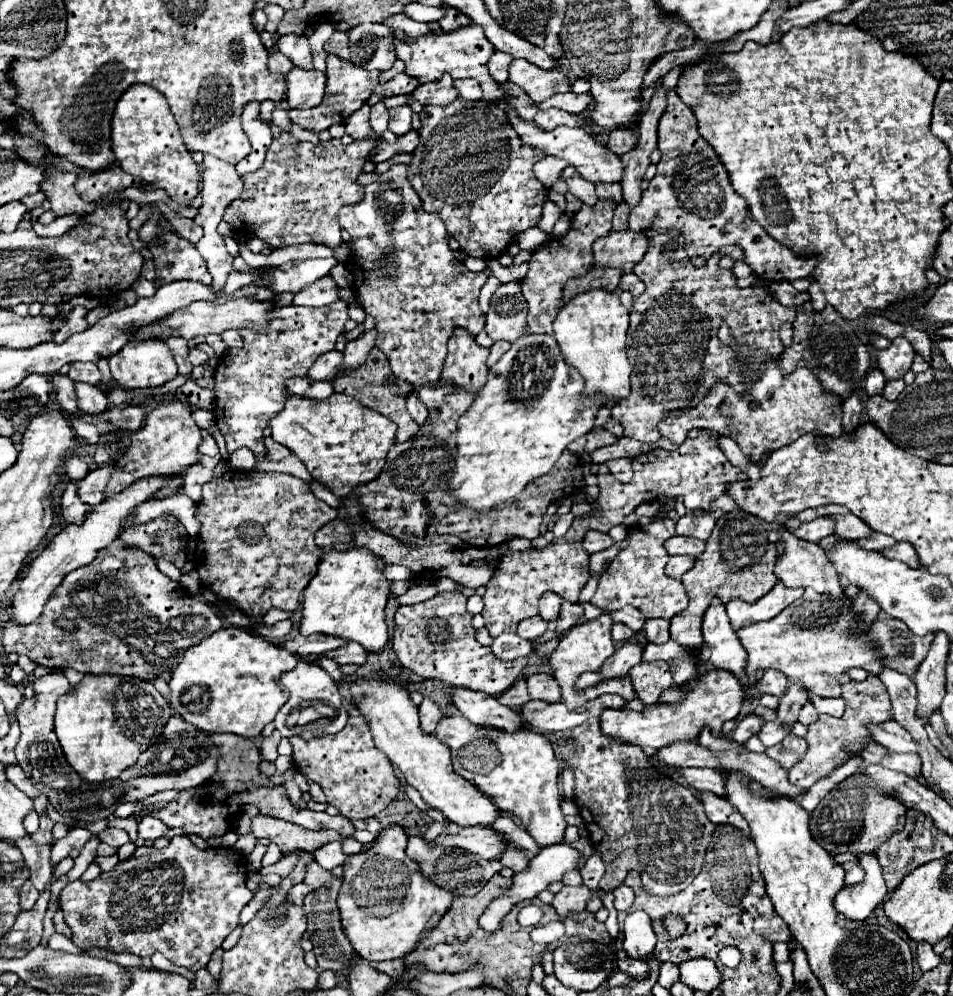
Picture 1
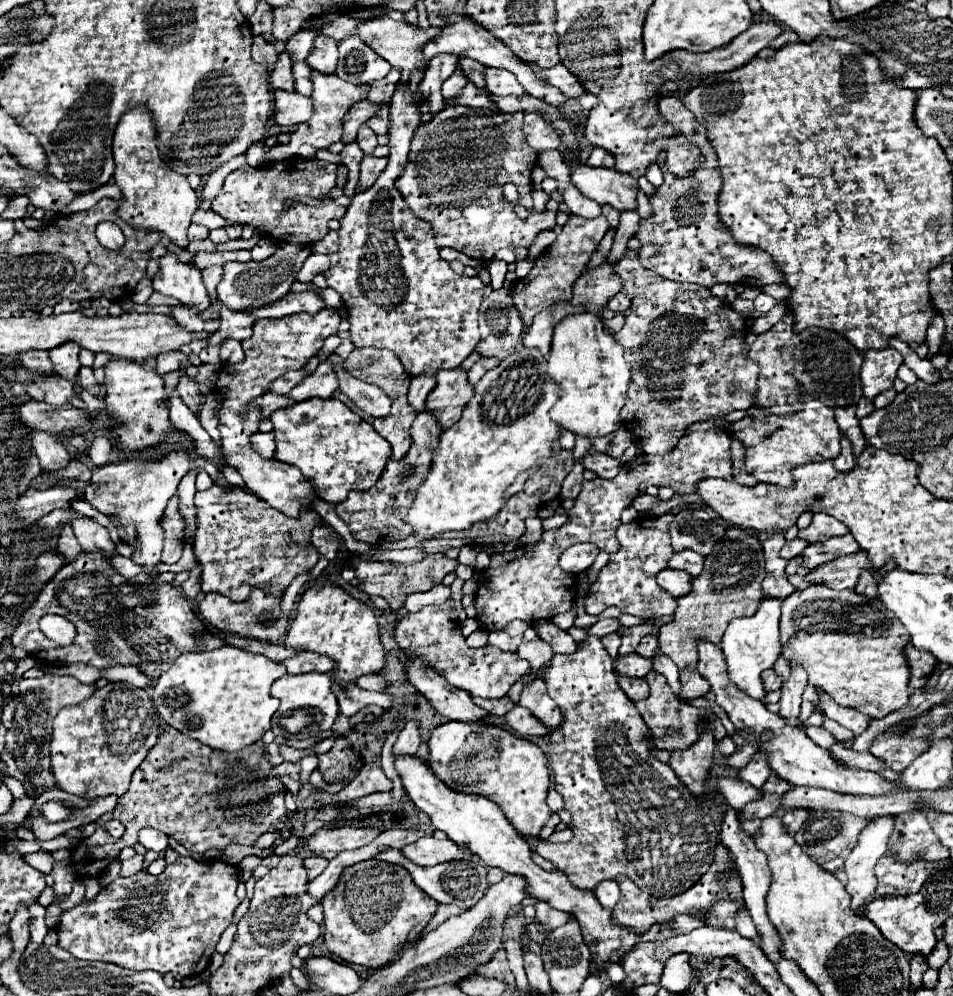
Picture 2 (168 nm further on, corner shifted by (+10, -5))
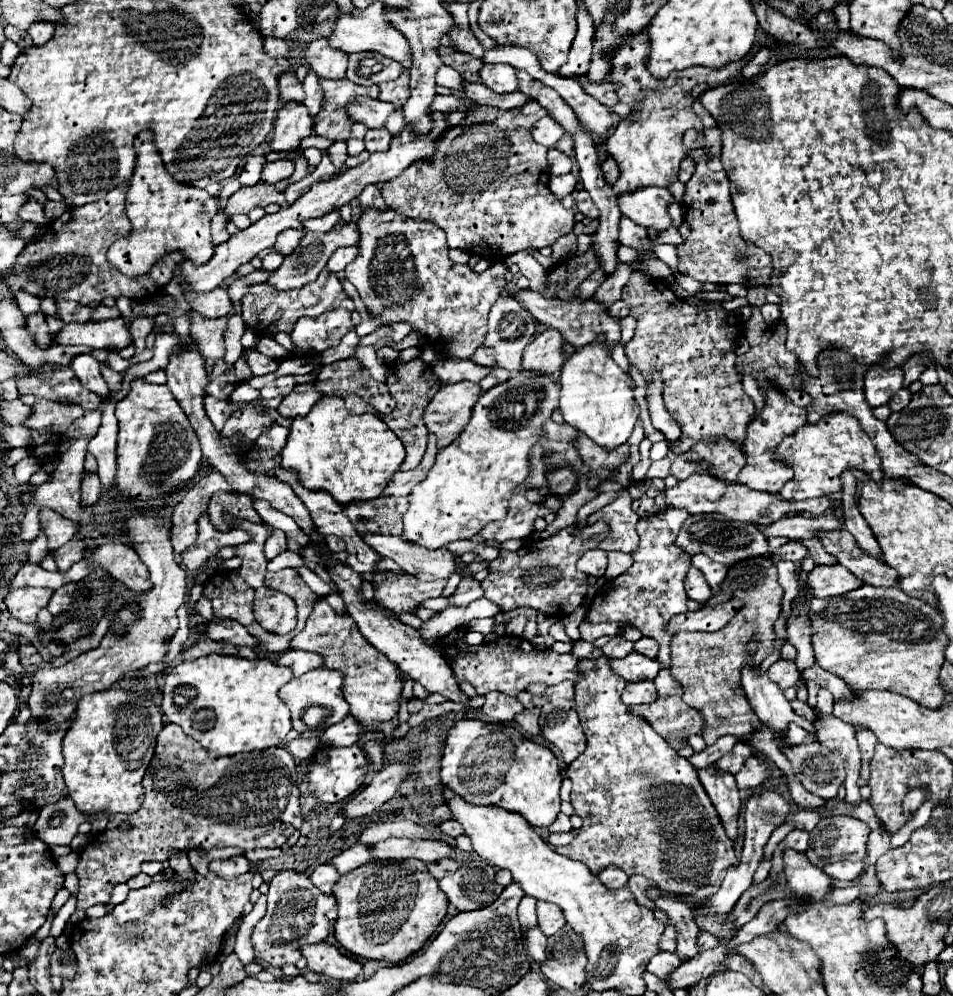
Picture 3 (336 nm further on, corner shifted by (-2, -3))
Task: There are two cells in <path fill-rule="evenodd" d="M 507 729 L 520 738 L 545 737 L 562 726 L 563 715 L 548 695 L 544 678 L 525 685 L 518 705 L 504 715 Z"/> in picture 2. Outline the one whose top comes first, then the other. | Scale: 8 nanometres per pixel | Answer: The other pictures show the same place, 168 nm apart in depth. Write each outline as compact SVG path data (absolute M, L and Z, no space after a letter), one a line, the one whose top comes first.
M538 678L524 686L518 705L529 709L529 712L548 728L549 733L556 732L562 726L563 715L555 701L548 695L544 678Z
M514 705L513 709L504 715L507 729L520 738L545 737L549 735L548 728L529 712L529 709Z

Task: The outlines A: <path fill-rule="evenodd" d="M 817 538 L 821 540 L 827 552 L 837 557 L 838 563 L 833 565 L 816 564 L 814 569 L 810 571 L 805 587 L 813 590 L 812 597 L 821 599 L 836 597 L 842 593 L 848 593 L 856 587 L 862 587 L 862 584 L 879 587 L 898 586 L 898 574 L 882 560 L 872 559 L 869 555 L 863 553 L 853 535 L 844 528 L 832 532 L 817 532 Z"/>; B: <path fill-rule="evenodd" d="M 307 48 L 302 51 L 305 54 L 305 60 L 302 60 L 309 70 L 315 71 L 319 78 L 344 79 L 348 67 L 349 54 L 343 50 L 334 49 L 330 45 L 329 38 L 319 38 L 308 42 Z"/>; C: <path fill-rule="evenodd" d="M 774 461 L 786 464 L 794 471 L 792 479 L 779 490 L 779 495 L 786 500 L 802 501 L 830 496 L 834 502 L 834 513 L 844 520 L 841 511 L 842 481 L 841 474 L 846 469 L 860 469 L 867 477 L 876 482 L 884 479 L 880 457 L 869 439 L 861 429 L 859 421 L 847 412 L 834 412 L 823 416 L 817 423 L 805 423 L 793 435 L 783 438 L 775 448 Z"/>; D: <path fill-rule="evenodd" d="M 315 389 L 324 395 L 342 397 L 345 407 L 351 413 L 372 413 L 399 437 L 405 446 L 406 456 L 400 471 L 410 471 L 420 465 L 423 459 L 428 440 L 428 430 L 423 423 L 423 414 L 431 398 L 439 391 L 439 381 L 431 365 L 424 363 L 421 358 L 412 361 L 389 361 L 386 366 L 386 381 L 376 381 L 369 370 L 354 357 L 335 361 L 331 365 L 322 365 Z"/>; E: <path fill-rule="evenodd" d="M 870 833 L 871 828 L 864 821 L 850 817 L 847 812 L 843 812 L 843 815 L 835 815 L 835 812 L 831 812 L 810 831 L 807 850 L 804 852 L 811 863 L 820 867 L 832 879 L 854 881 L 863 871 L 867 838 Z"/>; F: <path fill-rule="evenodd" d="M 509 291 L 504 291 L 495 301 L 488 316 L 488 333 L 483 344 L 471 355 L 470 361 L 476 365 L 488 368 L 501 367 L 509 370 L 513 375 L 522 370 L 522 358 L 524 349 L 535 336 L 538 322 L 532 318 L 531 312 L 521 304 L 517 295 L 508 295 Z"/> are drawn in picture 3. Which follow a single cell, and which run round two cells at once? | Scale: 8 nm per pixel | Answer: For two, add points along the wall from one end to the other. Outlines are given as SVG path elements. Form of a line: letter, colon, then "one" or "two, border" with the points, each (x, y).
A: two, border (838, 563), (840, 562), (850, 570), (862, 583)
B: one
C: one
D: two, border (384, 381), (395, 404), (389, 413), (379, 412), (357, 394), (348, 393), (343, 398)
E: two, border (864, 861), (836, 860), (829, 862), (822, 869)
F: one

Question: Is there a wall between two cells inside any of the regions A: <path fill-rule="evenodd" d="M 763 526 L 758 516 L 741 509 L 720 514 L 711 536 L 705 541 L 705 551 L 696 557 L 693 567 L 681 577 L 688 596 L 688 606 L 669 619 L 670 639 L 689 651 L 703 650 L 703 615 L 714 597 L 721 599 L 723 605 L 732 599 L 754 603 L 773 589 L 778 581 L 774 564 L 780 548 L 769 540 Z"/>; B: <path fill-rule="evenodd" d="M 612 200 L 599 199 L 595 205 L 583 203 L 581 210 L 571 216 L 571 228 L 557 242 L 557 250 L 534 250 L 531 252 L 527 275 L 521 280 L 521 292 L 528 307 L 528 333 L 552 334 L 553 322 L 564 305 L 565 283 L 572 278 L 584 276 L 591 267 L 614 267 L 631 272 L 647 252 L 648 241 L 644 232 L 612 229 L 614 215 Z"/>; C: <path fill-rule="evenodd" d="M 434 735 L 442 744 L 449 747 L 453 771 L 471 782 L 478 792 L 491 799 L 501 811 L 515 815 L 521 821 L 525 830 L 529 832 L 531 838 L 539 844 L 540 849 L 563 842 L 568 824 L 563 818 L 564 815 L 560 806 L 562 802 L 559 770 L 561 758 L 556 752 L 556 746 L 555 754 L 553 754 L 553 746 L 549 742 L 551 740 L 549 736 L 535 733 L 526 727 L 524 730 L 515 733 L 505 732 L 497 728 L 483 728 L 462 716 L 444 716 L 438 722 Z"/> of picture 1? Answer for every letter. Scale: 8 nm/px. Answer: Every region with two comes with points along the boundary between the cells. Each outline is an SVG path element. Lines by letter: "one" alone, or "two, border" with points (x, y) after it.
A: one
B: two, border (611, 228), (607, 234), (602, 235), (591, 247), (593, 266)
C: one

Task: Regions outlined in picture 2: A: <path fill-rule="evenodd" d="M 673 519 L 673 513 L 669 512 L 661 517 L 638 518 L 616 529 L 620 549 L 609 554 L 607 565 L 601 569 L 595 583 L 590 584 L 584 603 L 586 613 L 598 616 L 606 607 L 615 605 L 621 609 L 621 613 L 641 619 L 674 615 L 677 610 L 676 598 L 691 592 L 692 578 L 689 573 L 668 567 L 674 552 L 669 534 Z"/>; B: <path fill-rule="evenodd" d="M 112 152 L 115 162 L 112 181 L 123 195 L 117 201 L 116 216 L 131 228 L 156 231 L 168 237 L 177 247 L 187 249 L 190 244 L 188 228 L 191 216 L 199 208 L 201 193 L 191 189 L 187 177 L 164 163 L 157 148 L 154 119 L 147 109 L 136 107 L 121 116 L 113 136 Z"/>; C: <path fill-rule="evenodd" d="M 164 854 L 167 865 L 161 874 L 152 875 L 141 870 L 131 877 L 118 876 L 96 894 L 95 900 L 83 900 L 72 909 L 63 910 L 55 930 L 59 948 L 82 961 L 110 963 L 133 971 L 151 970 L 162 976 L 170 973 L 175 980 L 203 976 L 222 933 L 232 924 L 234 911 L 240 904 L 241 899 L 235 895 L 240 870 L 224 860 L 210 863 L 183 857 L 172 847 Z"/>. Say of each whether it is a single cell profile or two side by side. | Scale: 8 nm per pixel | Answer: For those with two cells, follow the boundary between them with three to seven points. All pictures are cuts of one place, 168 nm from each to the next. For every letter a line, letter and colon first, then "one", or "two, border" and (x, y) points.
A: two, border (667, 567), (663, 568), (656, 575), (655, 579), (658, 584), (675, 598)
B: one
C: one

